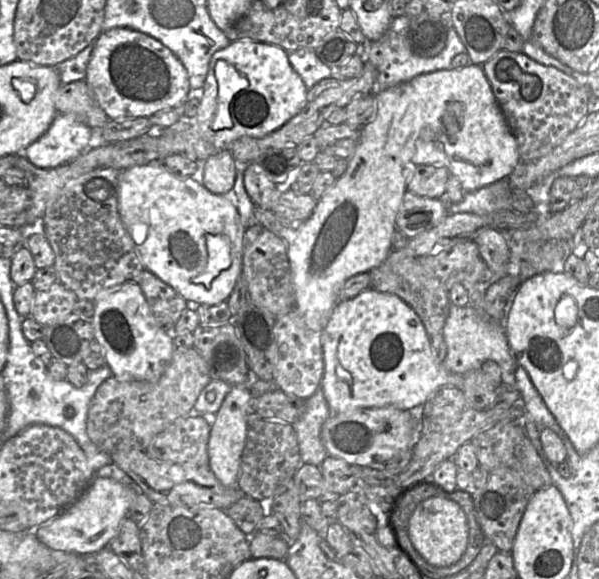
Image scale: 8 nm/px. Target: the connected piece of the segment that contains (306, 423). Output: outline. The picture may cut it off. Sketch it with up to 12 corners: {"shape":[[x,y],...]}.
{"shape":[[321,387],[294,423],[302,463],[328,456],[321,438],[331,415]]}

